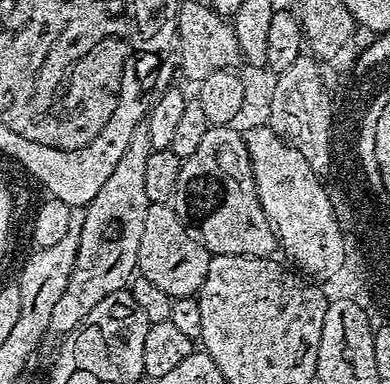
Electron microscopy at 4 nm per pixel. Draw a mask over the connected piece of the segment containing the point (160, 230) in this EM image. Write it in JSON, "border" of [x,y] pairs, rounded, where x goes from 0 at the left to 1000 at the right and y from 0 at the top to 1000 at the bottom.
{"border":[[[385,529],[377,576],[367,576],[367,620],[356,625],[351,706],[359,724],[387,732],[444,781],[503,771],[531,721],[538,672],[513,620],[487,599],[474,573],[454,563],[433,529]]]}

